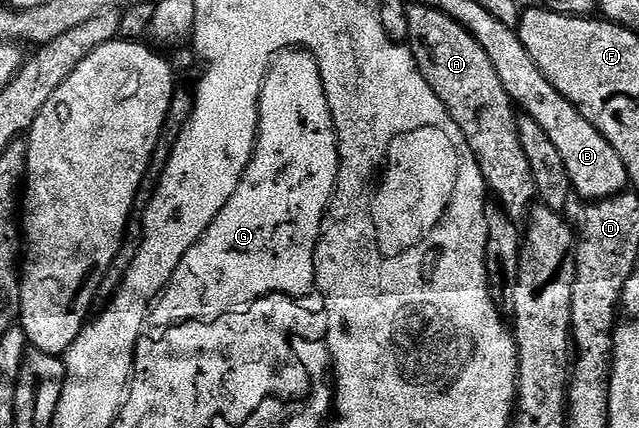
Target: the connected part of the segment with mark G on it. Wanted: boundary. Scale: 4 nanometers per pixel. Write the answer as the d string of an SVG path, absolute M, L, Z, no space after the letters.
M288 48L280 50L270 59L267 67L267 78L263 81L261 96L259 97L259 137L255 140L255 150L251 153L251 163L247 165L247 171L243 179L237 184L233 192L231 206L223 210L223 218L219 222L209 224L211 234L187 254L187 262L179 266L179 274L175 274L175 282L171 282L171 290L163 296L163 302L159 302L159 310L155 310L155 322L164 323L188 319L193 322L199 315L216 315L236 304L249 305L254 301L253 295L264 291L284 291L288 296L300 292L311 292L316 289L315 284L315 245L319 242L319 234L323 231L323 217L327 215L327 206L335 197L335 181L339 171L339 137L333 124L333 116L329 112L329 100L325 96L325 88L321 80L321 72L315 57L302 48Z

